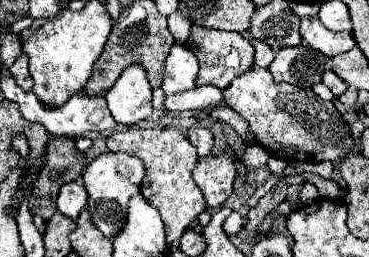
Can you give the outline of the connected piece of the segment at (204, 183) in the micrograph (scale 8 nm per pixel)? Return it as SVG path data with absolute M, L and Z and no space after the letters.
M228 153L200 159L194 169L194 181L202 189L208 207L218 209L232 193L236 167Z

